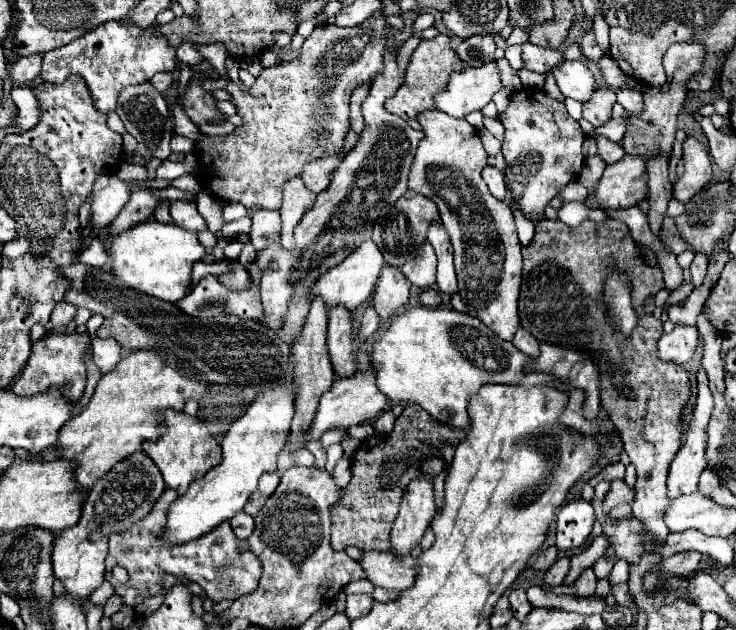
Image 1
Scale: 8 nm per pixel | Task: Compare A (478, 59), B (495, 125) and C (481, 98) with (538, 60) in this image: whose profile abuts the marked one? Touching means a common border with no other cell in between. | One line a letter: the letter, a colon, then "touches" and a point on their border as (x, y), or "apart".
A: apart
B: apart
C: apart

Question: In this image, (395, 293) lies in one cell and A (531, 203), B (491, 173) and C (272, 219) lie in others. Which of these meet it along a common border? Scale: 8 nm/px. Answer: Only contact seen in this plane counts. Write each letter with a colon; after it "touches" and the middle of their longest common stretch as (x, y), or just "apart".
A: apart
B: apart
C: apart

